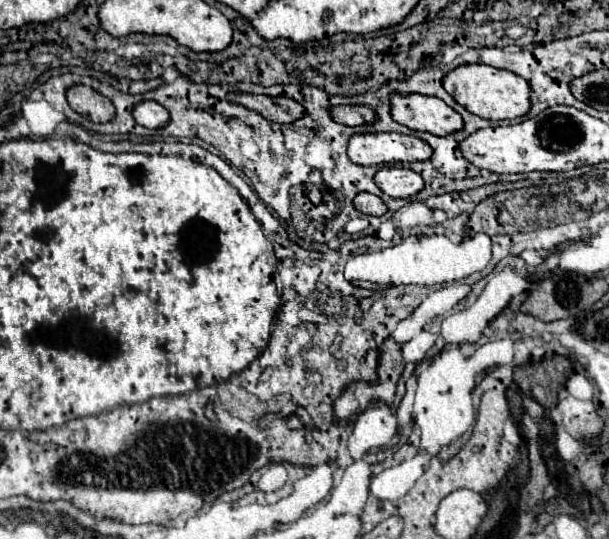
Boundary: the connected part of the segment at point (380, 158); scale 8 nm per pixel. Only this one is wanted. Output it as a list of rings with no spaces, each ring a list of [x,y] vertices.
[[[368,132],[368,134],[354,134],[348,140],[348,156],[354,164],[376,166],[386,162],[428,160],[432,156],[432,148],[412,134]]]

